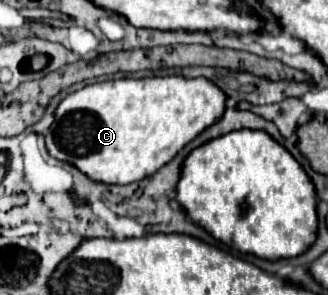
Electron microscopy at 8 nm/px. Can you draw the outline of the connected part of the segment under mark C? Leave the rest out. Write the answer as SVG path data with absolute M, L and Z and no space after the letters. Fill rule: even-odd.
M169 75L169 77L149 77L149 79L119 79L119 81L103 81L103 83L93 83L93 85L85 85L83 89L77 89L73 93L69 93L59 105L57 109L53 111L53 125L51 125L51 131L53 131L53 137L59 141L55 143L59 147L59 151L51 151L51 155L59 161L65 161L73 167L77 167L83 175L87 175L91 181L97 181L97 183L107 183L107 185L127 185L127 183L135 183L135 181L141 181L145 177L151 177L155 171L159 171L165 163L169 163L189 141L193 141L203 129L207 129L209 125L213 125L217 119L221 119L225 111L225 93L215 87L211 81L199 77L199 79L185 79L185 77L179 77L179 75Z

